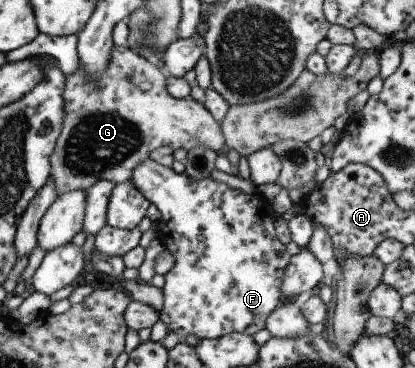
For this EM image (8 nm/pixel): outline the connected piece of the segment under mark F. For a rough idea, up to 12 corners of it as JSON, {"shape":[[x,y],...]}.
{"shape":[[151,157],[161,321],[253,336],[282,300],[272,209]]}

